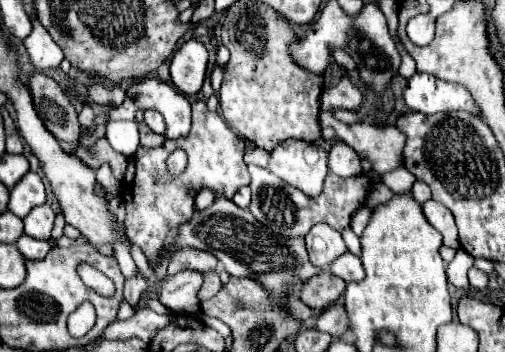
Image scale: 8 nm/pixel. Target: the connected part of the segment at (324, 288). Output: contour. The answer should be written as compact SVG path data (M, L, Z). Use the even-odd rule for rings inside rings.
M322 272L320 276L314 276L312 280L308 280L298 292L298 296L306 306L314 310L314 314L318 314L326 306L334 304L344 292L344 288L346 288L346 282L342 278L336 278L330 272Z

